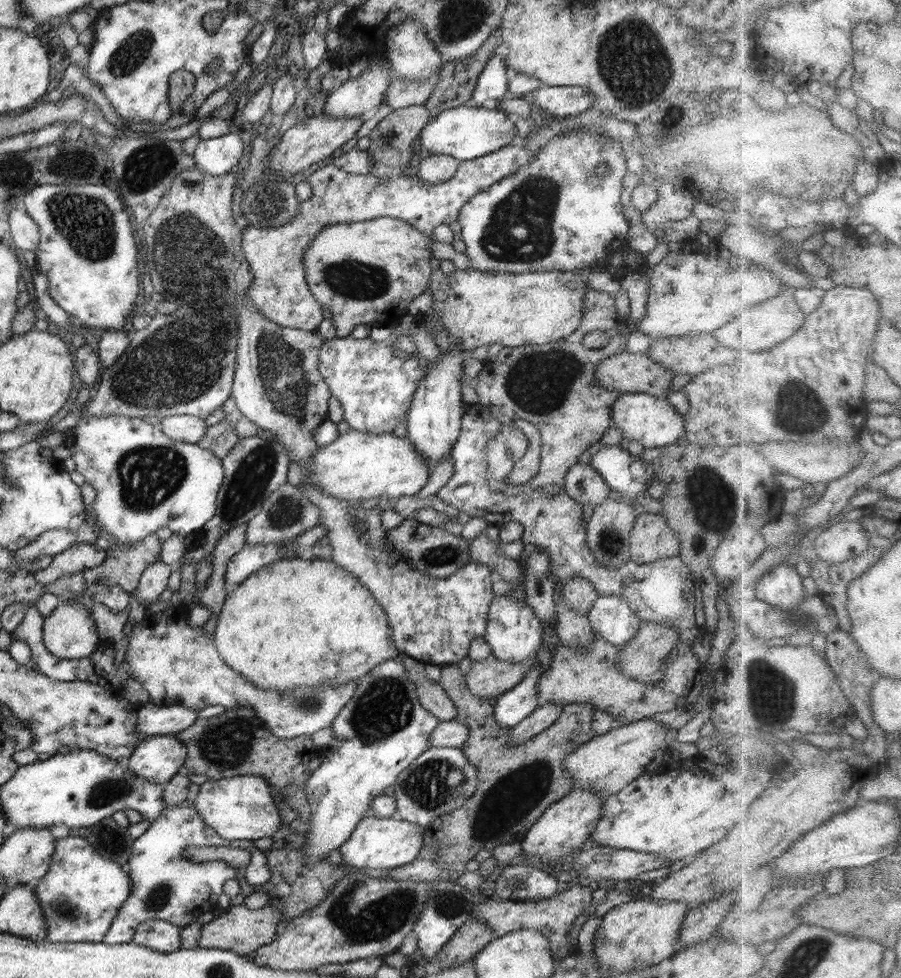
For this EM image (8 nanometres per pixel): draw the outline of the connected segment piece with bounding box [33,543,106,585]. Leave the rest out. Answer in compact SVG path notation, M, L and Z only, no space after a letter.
M84 543L78 547L68 547L53 556L52 562L33 575L38 583L48 585L56 582L67 574L82 572L94 568L106 560L106 551L95 544Z

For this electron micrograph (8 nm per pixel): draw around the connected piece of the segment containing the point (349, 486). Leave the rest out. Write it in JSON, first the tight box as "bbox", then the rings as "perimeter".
{"bbox":[287,429,431,500],"perimeter":[[[350,429],[338,438],[323,447],[318,447],[309,460],[309,467],[303,467],[294,461],[289,464],[287,482],[300,487],[303,484],[315,486],[320,492],[334,498],[344,500],[364,500],[371,498],[391,498],[396,500],[405,496],[414,496],[421,488],[424,488],[431,471],[429,464],[421,458],[419,452],[413,448],[410,439],[405,436],[396,436],[392,433],[368,434]]]}

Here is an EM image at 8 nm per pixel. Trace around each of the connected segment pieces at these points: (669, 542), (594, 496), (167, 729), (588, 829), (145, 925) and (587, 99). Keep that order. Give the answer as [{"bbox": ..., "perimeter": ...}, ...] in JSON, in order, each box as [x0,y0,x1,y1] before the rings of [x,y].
[{"bbox":[630,513,681,564],"perimeter":[[[643,513],[636,517],[630,533],[630,556],[636,564],[648,564],[679,554],[681,543],[662,514]]]},{"bbox":[563,463,611,506],"perimeter":[[[578,463],[566,472],[563,490],[579,505],[596,506],[609,498],[611,488],[592,465]]]},{"bbox":[136,703,198,740],"perimeter":[[[154,703],[141,705],[137,710],[136,733],[142,740],[150,736],[173,735],[190,728],[198,719],[198,711],[185,706],[158,706]]]},{"bbox":[519,788,602,865],"perimeter":[[[574,788],[558,802],[550,805],[519,842],[528,862],[536,865],[542,862],[551,864],[558,858],[582,848],[602,816],[602,800],[598,792]]]},{"bbox":[132,920,181,953],"perimeter":[[[145,920],[137,926],[132,943],[156,952],[170,953],[180,949],[181,928],[166,920]]]},{"bbox":[527,87,595,118],"perimeter":[[[548,87],[534,90],[527,95],[528,100],[540,110],[555,118],[566,118],[586,112],[594,105],[595,98],[584,87]]]}]

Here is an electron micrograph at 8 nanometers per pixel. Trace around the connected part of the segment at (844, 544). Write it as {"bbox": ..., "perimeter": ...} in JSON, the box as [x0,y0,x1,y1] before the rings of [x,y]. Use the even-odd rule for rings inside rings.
{"bbox":[816,519,871,564],"perimeter":[[[843,519],[821,530],[816,548],[826,562],[840,564],[866,552],[870,542],[871,534],[861,522]]]}

